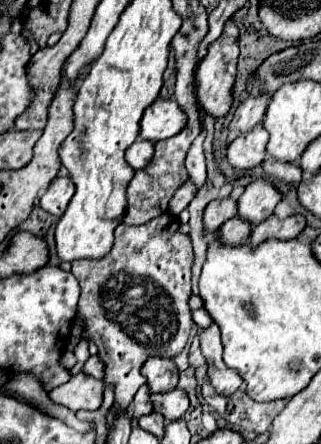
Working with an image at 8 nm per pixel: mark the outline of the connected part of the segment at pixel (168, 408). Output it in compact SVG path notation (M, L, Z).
M175 388L171 392L163 392L163 394L151 394L151 402L155 406L155 412L163 414L167 418L167 422L179 420L189 408L189 398L179 388Z

